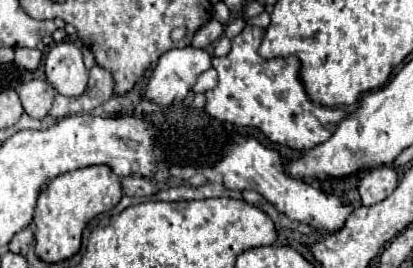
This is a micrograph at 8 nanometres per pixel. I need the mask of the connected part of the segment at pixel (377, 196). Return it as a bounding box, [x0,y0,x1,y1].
[359,166,397,206]

